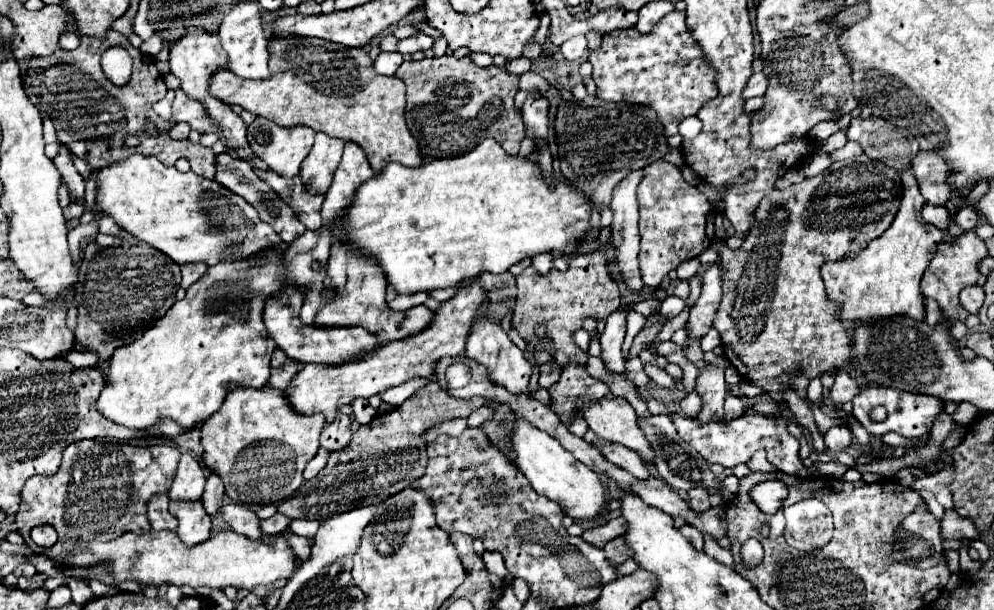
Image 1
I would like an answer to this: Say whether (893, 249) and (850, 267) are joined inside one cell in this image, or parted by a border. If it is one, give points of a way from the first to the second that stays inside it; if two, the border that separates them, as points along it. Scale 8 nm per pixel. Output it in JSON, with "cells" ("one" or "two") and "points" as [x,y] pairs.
{"cells":"one","points":[[871,262]]}

